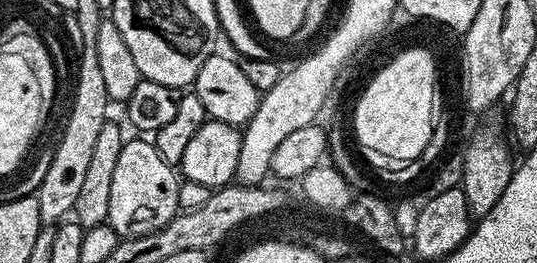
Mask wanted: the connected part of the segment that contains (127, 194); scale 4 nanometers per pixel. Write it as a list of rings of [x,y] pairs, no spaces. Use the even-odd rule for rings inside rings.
[[[138,136],[135,142],[123,141],[120,157],[112,175],[112,189],[108,199],[108,224],[119,239],[148,236],[164,228],[180,211],[178,209],[179,175],[160,156],[153,141]]]

